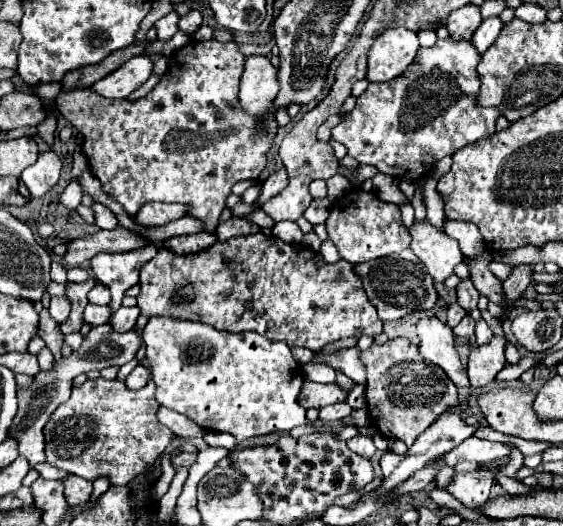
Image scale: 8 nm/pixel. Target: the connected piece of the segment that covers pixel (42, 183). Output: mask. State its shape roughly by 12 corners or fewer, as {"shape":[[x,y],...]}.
{"shape":[[44,151],[20,179],[32,197],[56,185],[62,169],[54,151]]}

